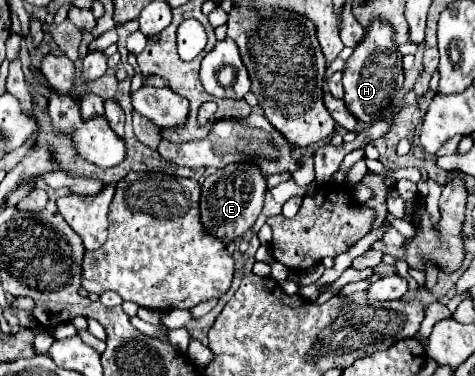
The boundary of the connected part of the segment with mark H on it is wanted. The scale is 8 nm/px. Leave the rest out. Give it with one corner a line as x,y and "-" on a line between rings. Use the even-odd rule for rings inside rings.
372,20
366,30
364,40
354,48
352,56
344,68
344,102
348,110
364,124
372,124
374,118
382,116
392,106
392,96
402,88
404,82
404,68
402,68
402,54
396,50
394,40
396,30
388,24
388,20

